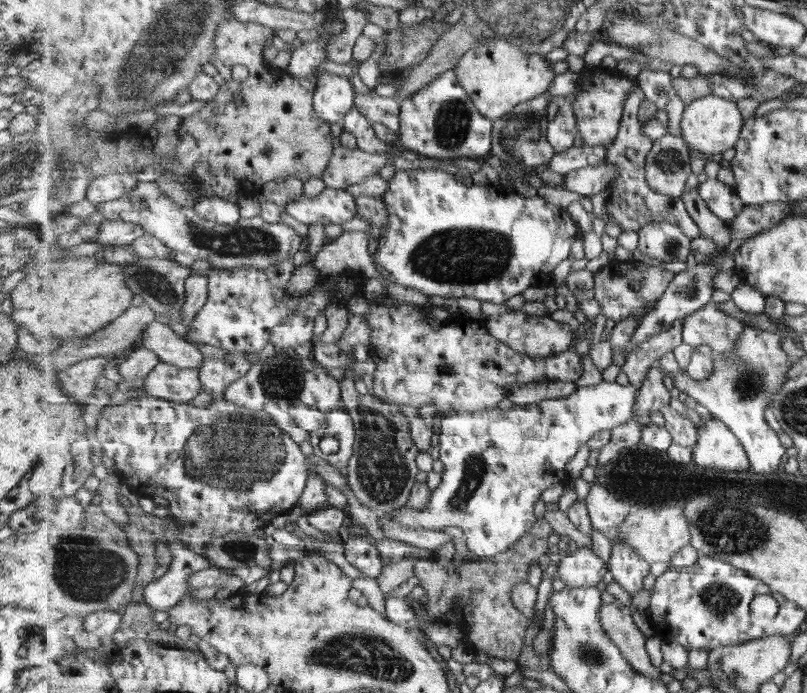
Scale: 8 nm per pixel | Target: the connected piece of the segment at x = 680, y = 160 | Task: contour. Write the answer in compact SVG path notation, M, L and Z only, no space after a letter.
M666 135L655 141L646 159L646 170L647 182L655 192L681 198L685 180L691 174L691 156L684 138Z

